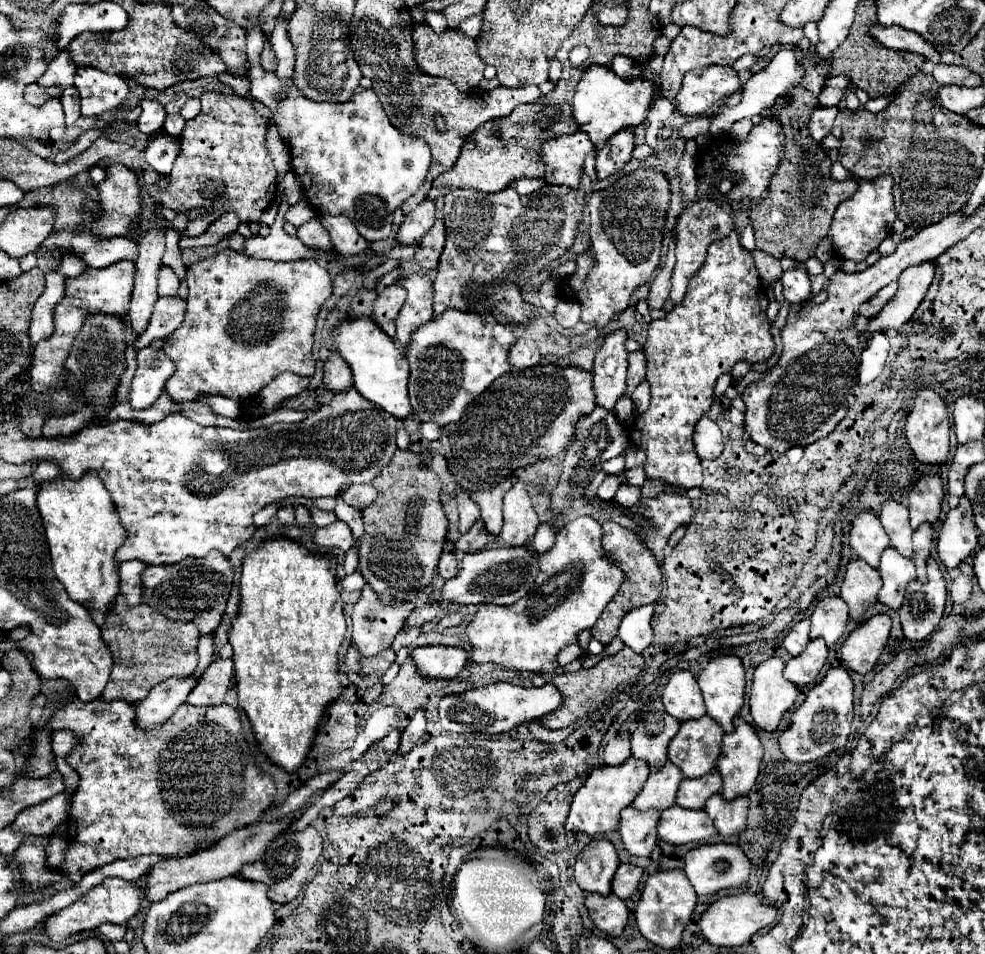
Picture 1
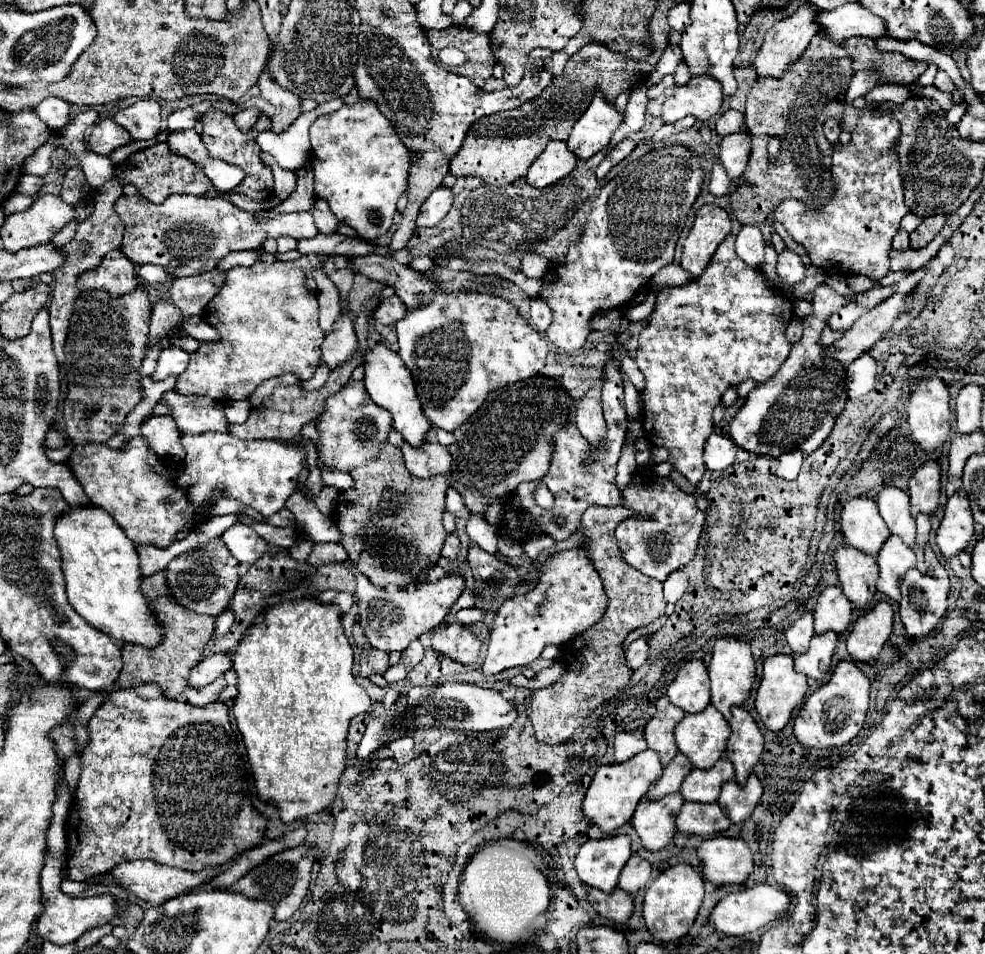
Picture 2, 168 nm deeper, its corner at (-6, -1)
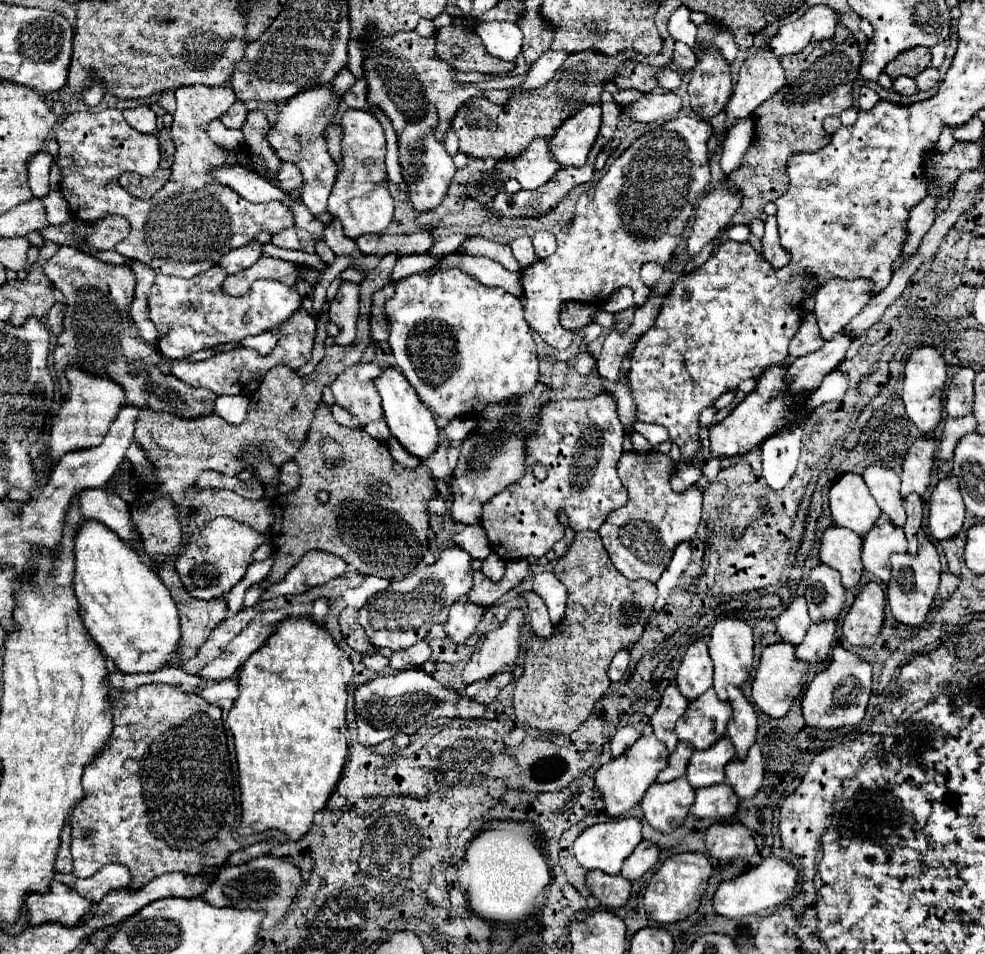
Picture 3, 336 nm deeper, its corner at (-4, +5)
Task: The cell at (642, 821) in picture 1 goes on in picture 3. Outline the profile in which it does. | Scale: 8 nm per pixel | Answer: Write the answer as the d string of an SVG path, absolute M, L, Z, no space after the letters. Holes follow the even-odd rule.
M679 777L671 783L653 783L651 789L643 795L639 803L643 819L661 833L675 831L687 817L689 807L693 803L695 791L691 789L685 777Z

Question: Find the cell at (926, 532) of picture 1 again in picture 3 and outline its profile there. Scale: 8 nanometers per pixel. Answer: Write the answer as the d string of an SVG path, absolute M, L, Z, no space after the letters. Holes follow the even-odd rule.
M911 493L905 499L905 509L907 509L907 523L903 527L907 541L909 541L909 553L915 555L917 553L917 531L921 527L923 521L923 501L917 493Z

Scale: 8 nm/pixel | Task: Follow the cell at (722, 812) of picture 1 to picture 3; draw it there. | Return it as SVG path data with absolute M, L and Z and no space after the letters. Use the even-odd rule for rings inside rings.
M753 745L749 749L747 759L743 761L731 761L725 769L725 783L733 789L739 801L753 799L753 795L761 789L763 783L763 757L759 751L759 745Z

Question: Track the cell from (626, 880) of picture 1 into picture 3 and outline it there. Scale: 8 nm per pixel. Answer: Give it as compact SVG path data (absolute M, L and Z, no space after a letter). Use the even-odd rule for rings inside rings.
M641 841L635 847L635 853L631 853L631 857L623 863L621 875L629 881L639 879L645 871L649 871L659 859L659 847L653 845L651 841Z

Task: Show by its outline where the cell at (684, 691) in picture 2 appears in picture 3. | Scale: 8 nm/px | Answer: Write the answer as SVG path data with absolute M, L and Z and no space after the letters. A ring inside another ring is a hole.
M703 641L689 645L677 671L677 687L687 701L697 699L713 685L713 661Z

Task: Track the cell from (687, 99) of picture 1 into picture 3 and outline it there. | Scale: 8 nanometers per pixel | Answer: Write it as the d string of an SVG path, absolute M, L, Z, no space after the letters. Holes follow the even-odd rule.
M647 93L639 101L625 105L623 111L629 113L635 121L653 123L677 117L677 111L681 111L681 107L683 99L677 93Z

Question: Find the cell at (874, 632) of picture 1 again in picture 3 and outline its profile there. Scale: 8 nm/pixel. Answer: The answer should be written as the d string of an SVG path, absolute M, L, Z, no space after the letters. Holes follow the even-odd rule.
M867 583L855 597L853 607L845 615L843 635L855 647L869 647L875 643L885 623L885 595L879 583Z

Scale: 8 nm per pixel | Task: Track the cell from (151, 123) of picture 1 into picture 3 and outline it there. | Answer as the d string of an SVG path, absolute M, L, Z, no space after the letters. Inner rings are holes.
M139 105L139 107L133 107L133 109L125 109L123 117L139 133L151 135L151 133L157 131L157 127L155 127L155 113L153 113L153 109L149 105Z

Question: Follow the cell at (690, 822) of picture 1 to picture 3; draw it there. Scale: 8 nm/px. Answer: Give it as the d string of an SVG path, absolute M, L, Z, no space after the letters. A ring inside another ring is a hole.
M727 783L711 785L711 789L697 789L695 801L693 801L689 813L699 819L705 819L705 817L729 819L735 813L737 803L739 801Z

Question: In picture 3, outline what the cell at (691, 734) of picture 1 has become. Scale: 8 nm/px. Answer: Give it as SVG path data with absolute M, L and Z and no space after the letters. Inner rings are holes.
M709 689L689 703L689 709L675 725L675 733L679 741L687 741L693 745L693 749L703 751L715 745L725 735L729 719L729 703L719 701L715 691Z

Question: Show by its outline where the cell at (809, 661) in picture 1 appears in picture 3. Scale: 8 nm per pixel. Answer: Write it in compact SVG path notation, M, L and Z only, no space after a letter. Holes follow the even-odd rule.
M835 621L813 623L803 643L795 647L795 655L799 657L799 661L805 661L805 663L815 663L815 665L825 663L829 657L833 637L835 637Z

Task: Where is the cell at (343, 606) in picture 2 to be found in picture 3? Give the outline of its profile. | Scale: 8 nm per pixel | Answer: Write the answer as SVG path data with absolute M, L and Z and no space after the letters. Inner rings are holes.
M319 597L315 603L313 603L313 611L311 611L311 617L315 617L317 623L323 621L323 617L329 613L329 599L325 597Z

